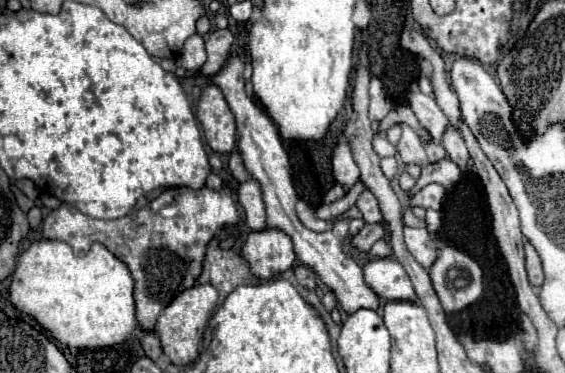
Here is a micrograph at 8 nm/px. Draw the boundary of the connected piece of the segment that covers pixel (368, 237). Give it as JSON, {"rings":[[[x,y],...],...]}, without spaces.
{"rings":[[[375,223],[375,225],[365,225],[353,239],[351,239],[351,245],[361,249],[361,251],[369,251],[371,245],[377,241],[377,239],[383,239],[385,237],[385,227],[381,223]]]}

